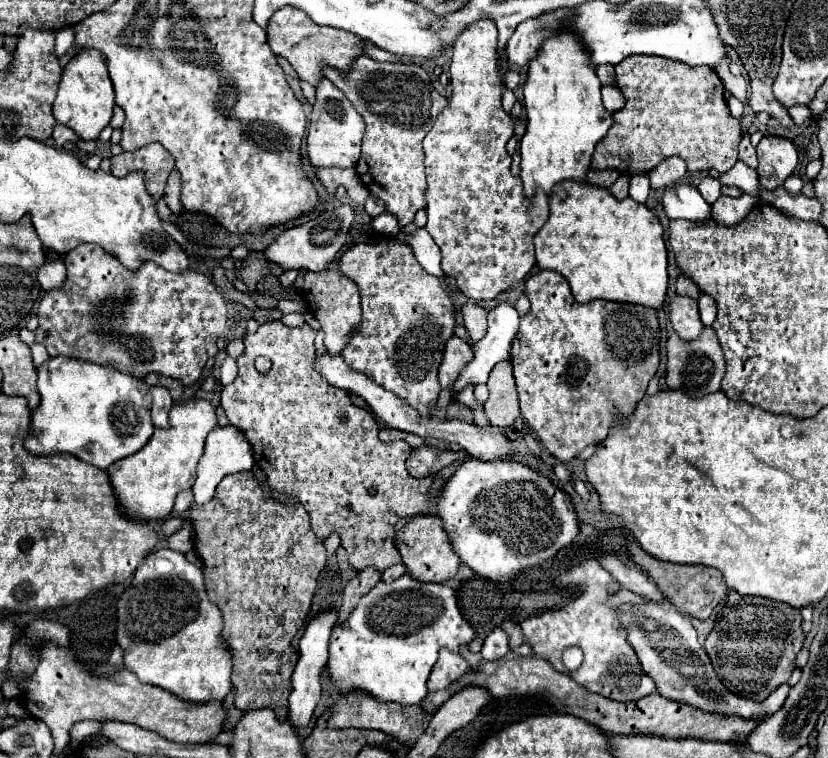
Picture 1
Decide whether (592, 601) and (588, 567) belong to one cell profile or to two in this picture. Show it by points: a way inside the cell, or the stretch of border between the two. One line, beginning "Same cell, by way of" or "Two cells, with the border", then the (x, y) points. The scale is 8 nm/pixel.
Same cell, by way of (592, 584)

